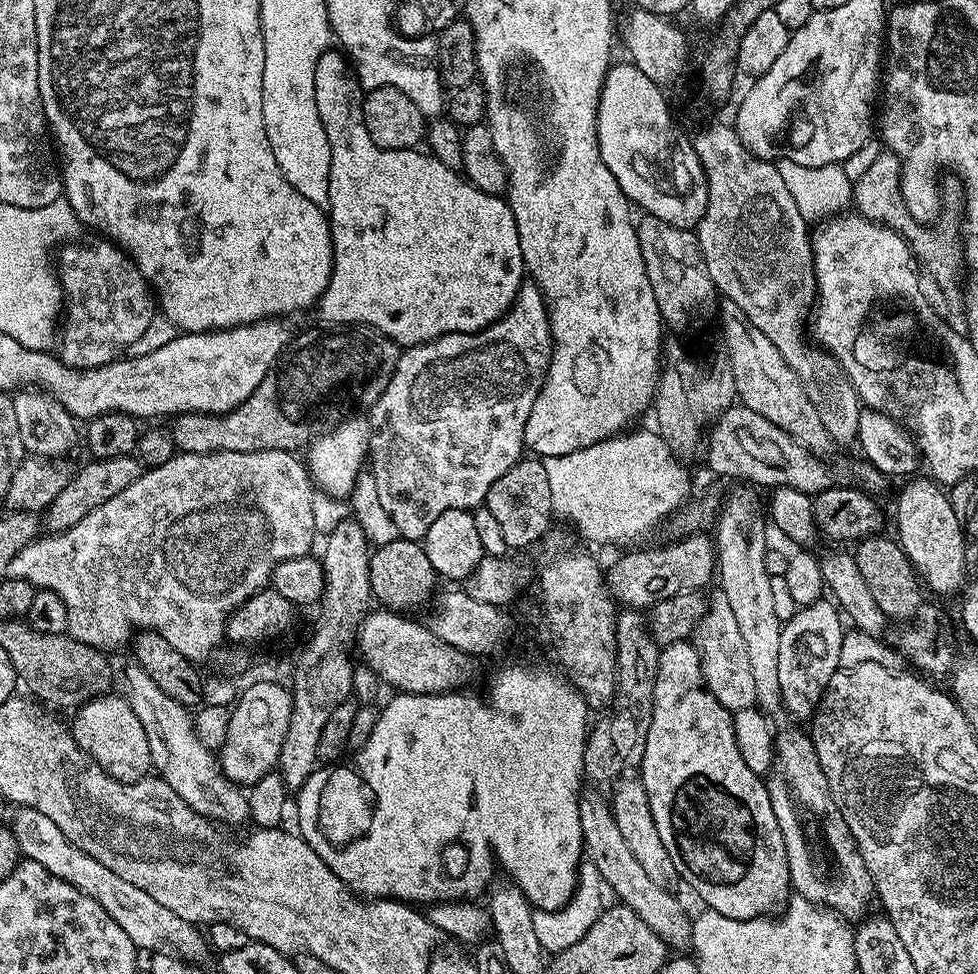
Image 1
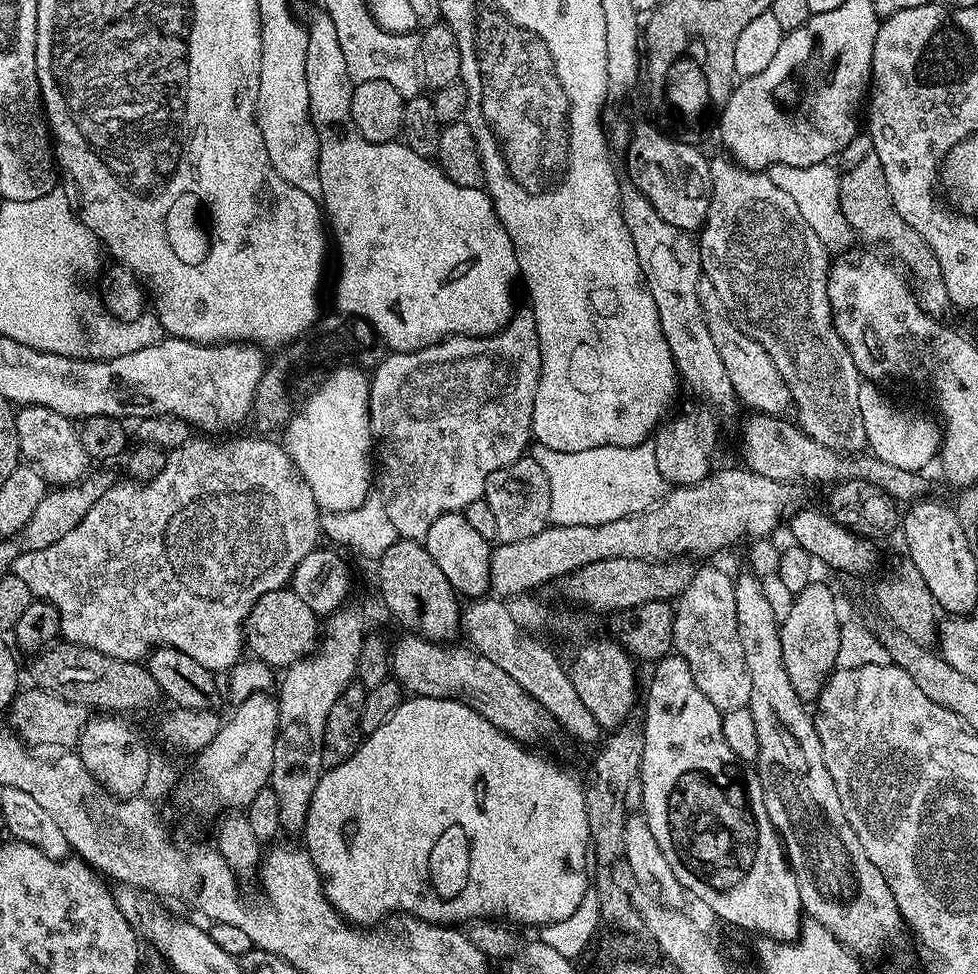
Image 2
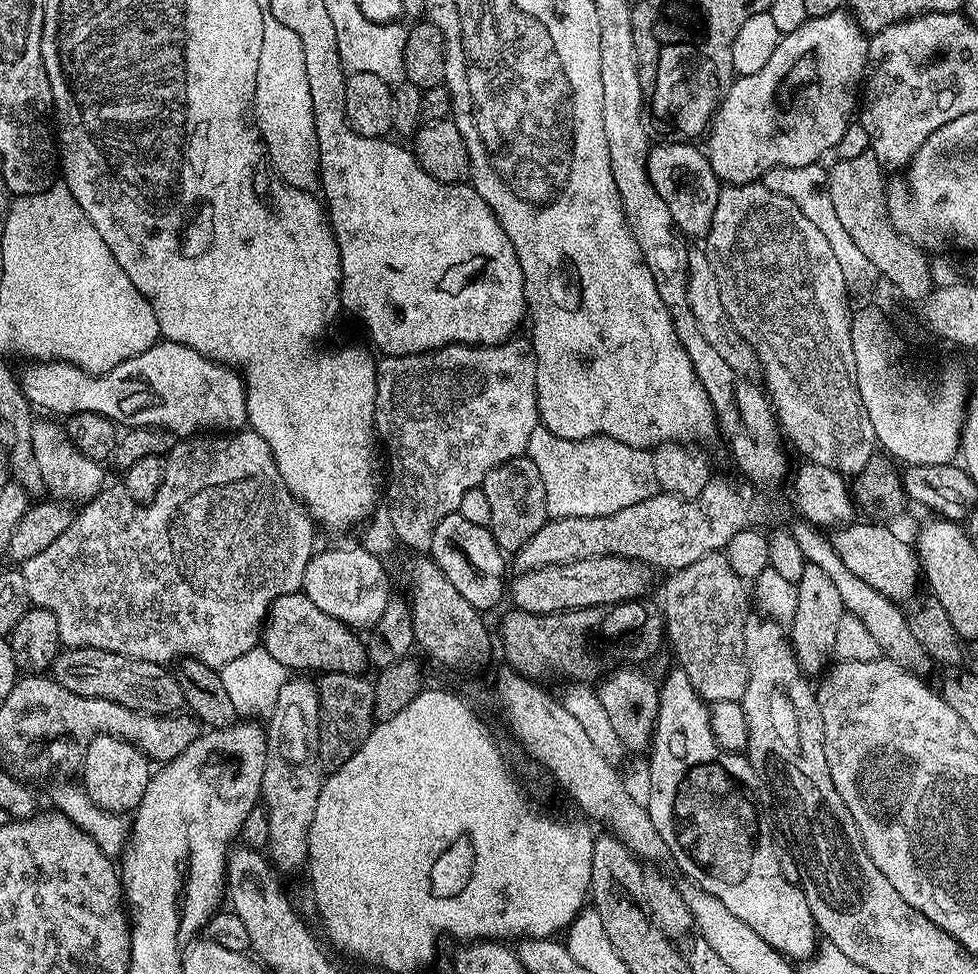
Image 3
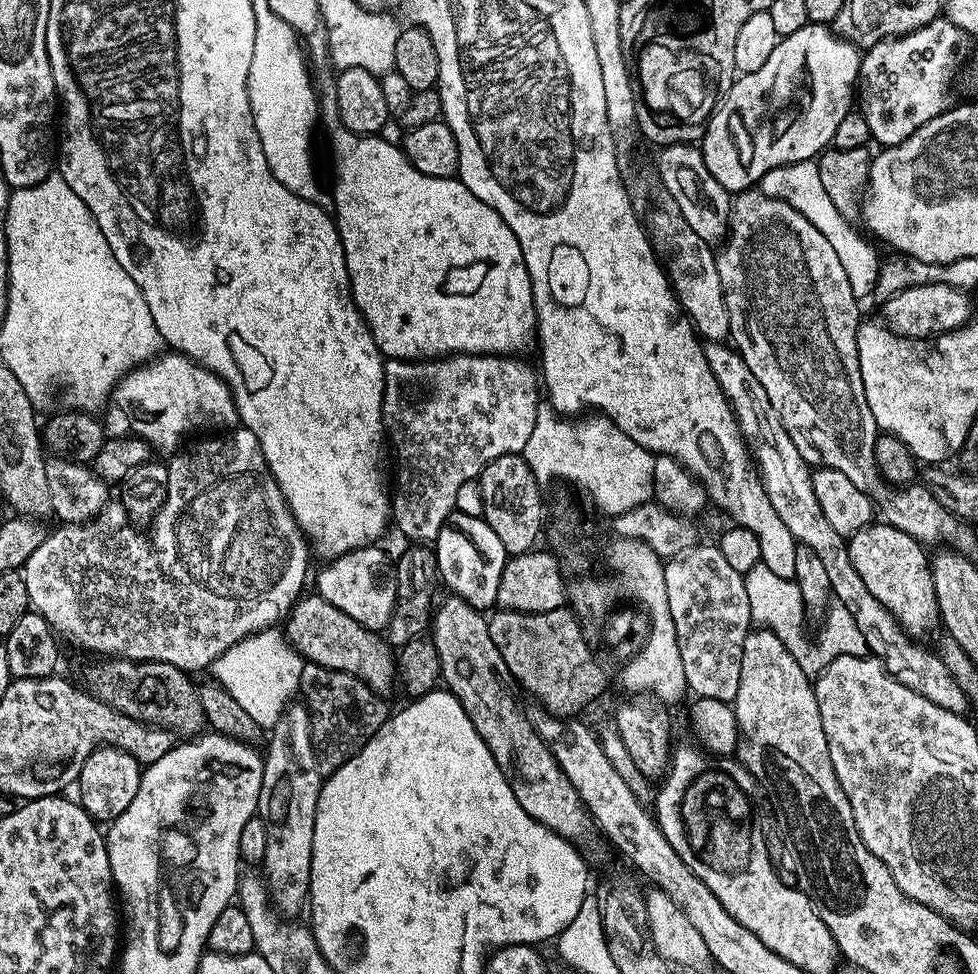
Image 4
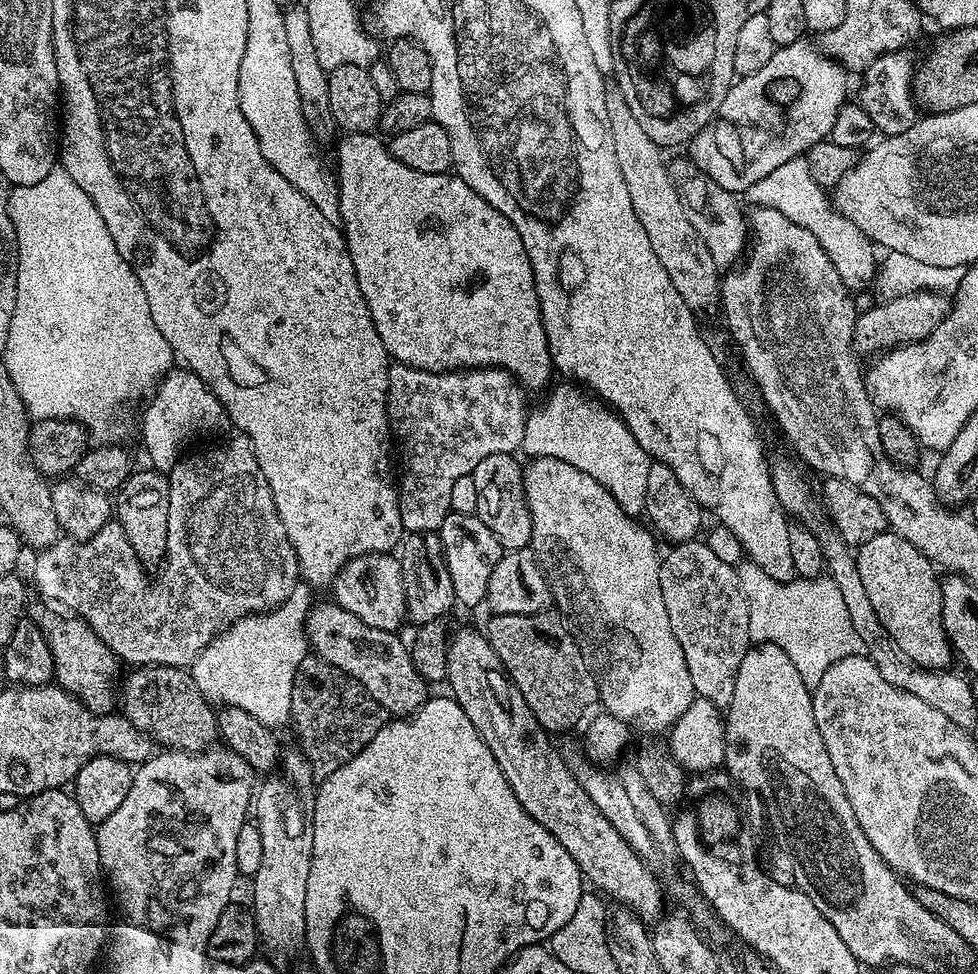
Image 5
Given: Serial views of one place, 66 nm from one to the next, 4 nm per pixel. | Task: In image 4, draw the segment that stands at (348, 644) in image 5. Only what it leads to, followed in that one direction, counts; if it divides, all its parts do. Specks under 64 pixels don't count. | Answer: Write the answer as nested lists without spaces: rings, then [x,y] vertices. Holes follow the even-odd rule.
[[[317,594],[301,595],[286,617],[289,644],[309,664],[320,664],[330,670],[342,671],[360,679],[379,694],[387,694],[397,675],[397,657],[385,637],[360,625]]]

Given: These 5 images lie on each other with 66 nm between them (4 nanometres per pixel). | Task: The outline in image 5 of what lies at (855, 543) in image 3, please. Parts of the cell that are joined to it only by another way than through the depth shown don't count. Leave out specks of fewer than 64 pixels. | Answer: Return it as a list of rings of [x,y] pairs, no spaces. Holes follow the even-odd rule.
[[[891,530],[880,532],[876,537],[861,544],[855,549],[854,555],[858,574],[866,586],[866,595],[870,597],[870,606],[878,622],[882,622],[886,634],[898,646],[898,650],[902,650],[902,654],[912,661],[915,667],[947,669],[951,665],[948,663],[954,660],[954,653],[942,622],[942,580],[939,575],[936,577],[937,569],[932,561],[926,559],[913,544],[906,542],[906,538]]]

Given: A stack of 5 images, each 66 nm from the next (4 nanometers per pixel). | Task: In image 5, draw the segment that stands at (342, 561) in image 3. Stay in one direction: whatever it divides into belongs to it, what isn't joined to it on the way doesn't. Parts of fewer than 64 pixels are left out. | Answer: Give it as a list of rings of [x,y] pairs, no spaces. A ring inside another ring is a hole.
[[[361,553],[358,558],[351,559],[336,575],[332,583],[334,590],[333,599],[335,603],[349,610],[361,622],[370,626],[372,629],[386,630],[387,632],[396,632],[400,630],[403,622],[407,621],[407,600],[405,596],[403,574],[401,573],[401,564],[399,559],[391,553]]]

